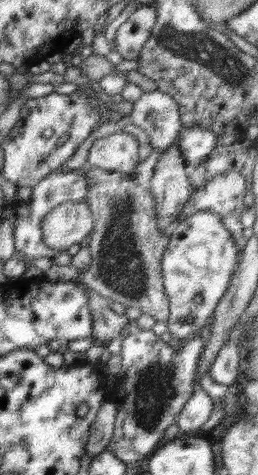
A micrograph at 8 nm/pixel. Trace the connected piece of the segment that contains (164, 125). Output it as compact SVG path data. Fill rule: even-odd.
M159 89L143 93L141 98L137 99L129 106L128 113L119 120L119 124L135 124L143 129L150 138L150 144L153 148L158 148L160 152L165 151L171 143L178 139L179 133L183 130L181 124L179 108L169 94L165 94Z

